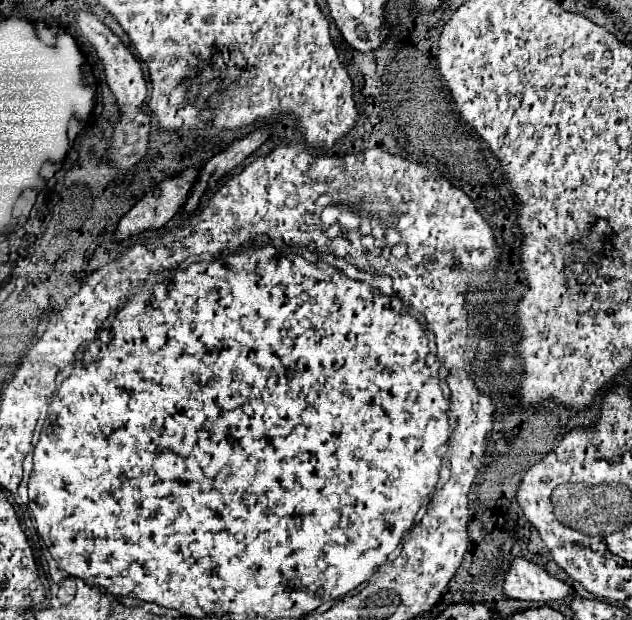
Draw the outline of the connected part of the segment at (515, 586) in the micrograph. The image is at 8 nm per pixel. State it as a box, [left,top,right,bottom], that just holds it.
[503,558,571,602]

